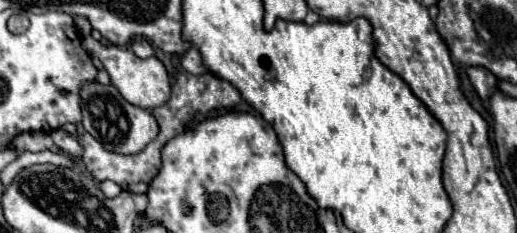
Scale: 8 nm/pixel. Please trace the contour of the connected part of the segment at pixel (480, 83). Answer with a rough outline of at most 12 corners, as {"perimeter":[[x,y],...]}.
{"perimeter":[[467,67],[473,87],[487,101],[497,77],[485,67]]}

